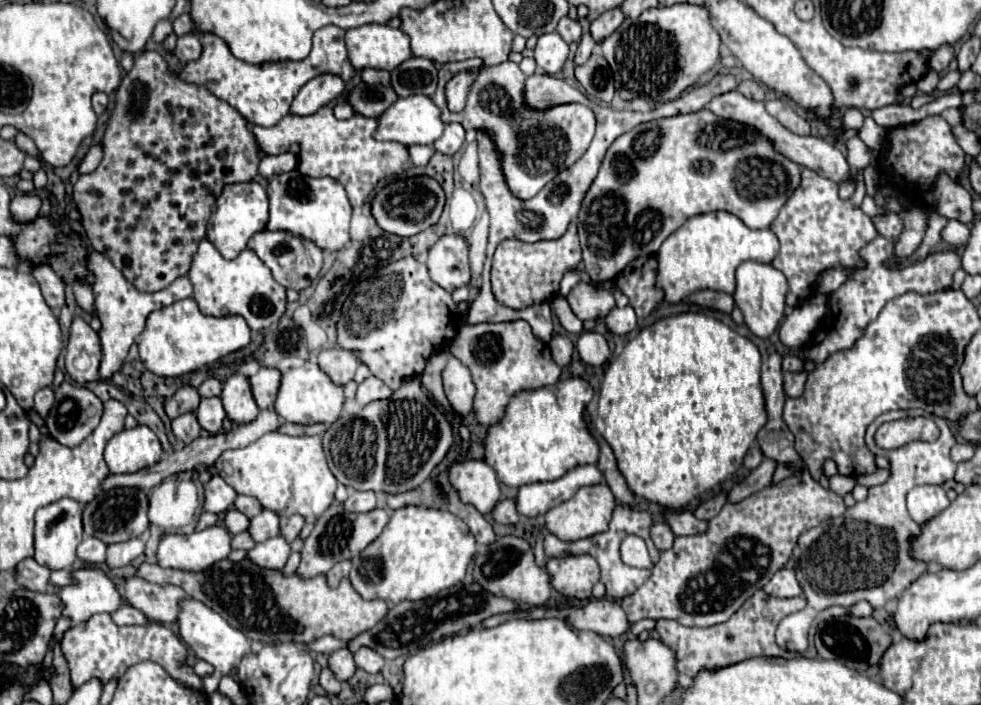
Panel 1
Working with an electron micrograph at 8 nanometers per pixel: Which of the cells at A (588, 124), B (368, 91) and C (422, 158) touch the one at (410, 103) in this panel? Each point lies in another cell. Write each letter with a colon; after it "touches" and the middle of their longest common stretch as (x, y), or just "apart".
A: touches (439, 108)
B: touches (389, 107)
C: touches (420, 144)

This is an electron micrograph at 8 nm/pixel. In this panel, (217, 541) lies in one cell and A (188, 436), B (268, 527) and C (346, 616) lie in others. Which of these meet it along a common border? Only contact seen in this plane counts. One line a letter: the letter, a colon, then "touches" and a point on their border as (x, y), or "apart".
A: apart
B: apart
C: touches (190, 570)

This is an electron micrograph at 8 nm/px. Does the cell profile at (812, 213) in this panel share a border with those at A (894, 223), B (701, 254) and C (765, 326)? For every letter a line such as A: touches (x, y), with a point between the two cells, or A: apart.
A: touches (874, 226)
B: touches (778, 241)
C: touches (786, 279)

